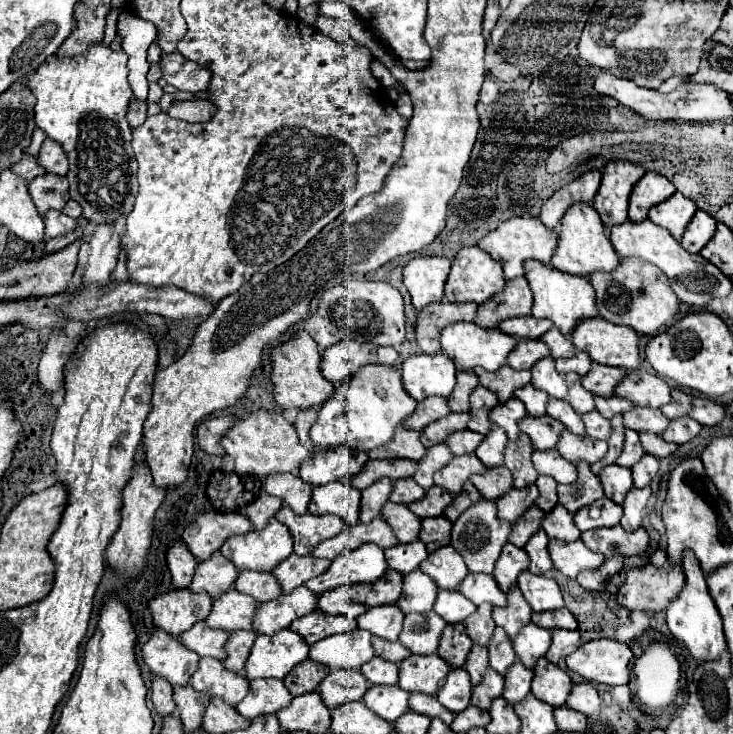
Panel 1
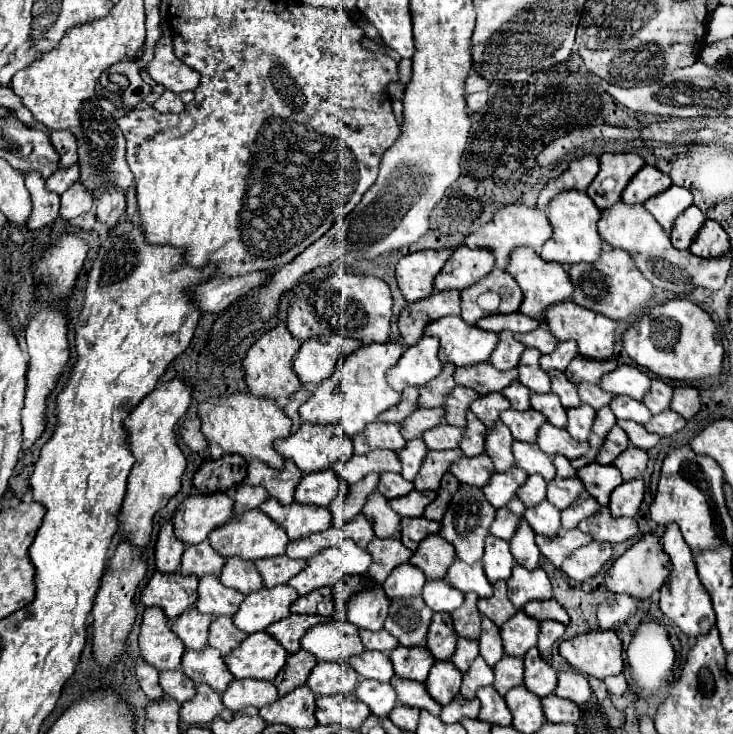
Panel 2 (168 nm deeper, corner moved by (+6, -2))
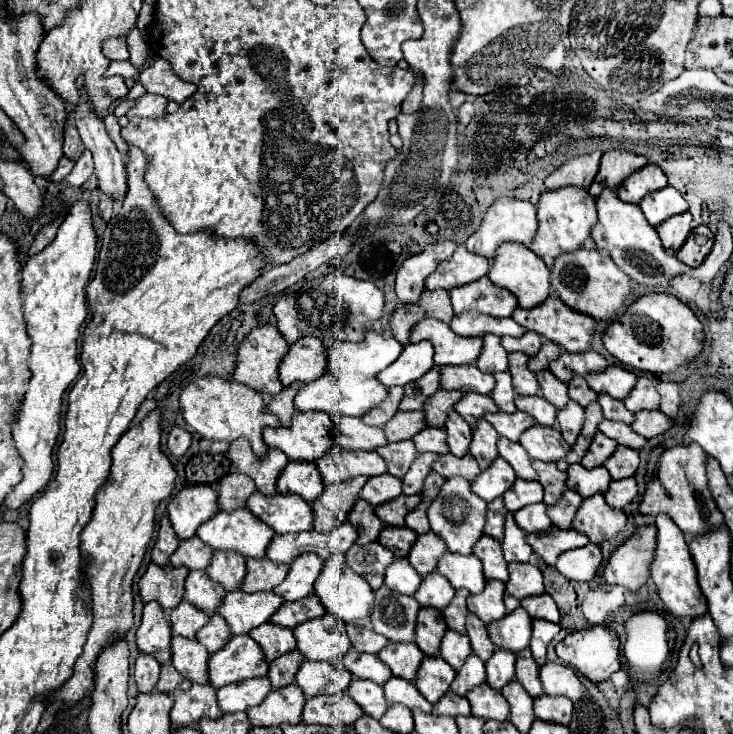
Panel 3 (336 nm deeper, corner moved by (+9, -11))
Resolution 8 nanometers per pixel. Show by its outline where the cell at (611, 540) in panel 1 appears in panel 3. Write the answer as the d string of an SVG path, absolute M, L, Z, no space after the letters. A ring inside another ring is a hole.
M595 494L591 498L583 498L581 508L573 518L573 528L583 532L593 544L603 540L611 540L619 530L627 524L627 516L623 510L609 506L603 494Z

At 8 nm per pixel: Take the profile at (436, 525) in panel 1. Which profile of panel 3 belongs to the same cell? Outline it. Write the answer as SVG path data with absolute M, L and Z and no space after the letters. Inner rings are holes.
M385 526L377 538L379 544L383 544L385 548L389 548L395 556L405 558L415 542L417 534L411 528L389 528Z

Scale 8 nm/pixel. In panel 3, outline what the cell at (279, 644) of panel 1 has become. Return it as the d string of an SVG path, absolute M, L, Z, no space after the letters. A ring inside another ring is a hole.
M233 636L209 660L209 682L221 688L245 678L267 674L267 660L261 656L259 644L251 636Z

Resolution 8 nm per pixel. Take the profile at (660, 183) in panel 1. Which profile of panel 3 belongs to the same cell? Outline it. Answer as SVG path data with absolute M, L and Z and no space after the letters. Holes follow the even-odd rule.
M647 164L641 170L633 172L629 178L625 178L617 188L617 194L621 200L637 204L647 192L655 192L665 186L667 186L667 176L663 174L663 170L655 164Z

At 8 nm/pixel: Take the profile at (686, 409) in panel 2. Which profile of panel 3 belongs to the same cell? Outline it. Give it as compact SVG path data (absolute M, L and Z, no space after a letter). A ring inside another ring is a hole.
M657 382L657 390L661 394L661 404L659 404L659 410L671 418L677 416L677 410L679 410L679 388L675 382Z

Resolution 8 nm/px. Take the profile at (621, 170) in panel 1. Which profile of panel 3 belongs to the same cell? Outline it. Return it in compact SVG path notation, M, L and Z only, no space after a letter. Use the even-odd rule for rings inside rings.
M609 150L609 152L605 152L603 158L601 158L599 172L597 172L593 184L589 186L589 194L597 198L605 186L617 188L631 172L637 172L647 162L649 160L645 156L625 152L625 150Z

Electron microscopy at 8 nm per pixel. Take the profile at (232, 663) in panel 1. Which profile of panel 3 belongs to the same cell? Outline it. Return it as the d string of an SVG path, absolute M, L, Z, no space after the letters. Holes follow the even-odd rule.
M215 614L205 624L205 628L201 628L201 632L195 634L195 638L213 654L213 652L217 652L219 648L223 648L227 644L227 640L231 638L231 632L229 632L227 622L219 614Z

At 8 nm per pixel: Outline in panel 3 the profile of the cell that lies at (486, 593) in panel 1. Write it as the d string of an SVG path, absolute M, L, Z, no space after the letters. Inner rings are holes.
M447 550L439 558L437 572L443 574L455 590L467 588L471 594L477 594L477 592L483 592L483 588L485 588L485 576L483 576L481 560L477 560L477 556L473 556L473 554L461 556L461 554Z

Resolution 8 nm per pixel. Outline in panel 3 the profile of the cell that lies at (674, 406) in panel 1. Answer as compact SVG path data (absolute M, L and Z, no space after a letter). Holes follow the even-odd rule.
M639 376L635 388L629 392L629 396L623 400L625 408L629 408L631 412L639 412L639 410L657 410L657 402L659 402L659 392L653 384L651 378L647 376Z

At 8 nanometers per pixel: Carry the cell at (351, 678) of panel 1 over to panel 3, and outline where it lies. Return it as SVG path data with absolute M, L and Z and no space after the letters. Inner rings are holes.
M305 660L297 672L297 684L305 696L337 694L347 690L351 674L341 662L313 662Z

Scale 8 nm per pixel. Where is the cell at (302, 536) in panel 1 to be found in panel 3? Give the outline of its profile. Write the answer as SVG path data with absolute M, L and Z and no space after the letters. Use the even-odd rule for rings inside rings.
M253 492L247 500L247 508L277 534L305 532L313 528L313 510L297 494L275 492L273 496L265 496L261 492Z

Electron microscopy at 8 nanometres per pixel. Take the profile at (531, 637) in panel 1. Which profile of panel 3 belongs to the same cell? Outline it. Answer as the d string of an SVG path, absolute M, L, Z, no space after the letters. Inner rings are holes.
M515 608L501 620L487 626L487 632L495 646L519 652L529 644L531 638L531 616L523 608Z

